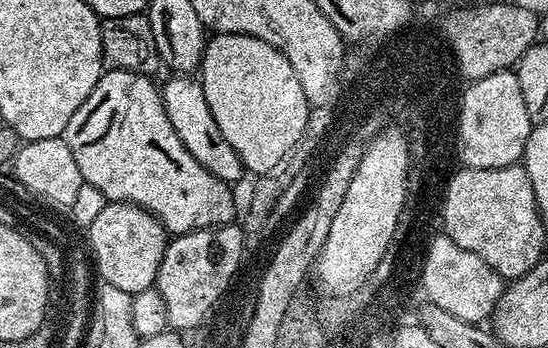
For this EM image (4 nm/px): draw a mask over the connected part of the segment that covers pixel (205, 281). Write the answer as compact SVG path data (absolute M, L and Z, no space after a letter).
M234 223L219 225L216 229L180 233L167 244L164 259L158 268L156 288L160 299L164 299L166 323L171 330L193 331L201 325L220 298L233 260L241 255L243 247L243 230Z

